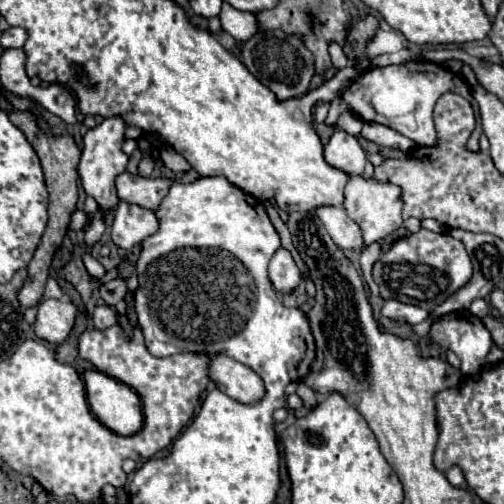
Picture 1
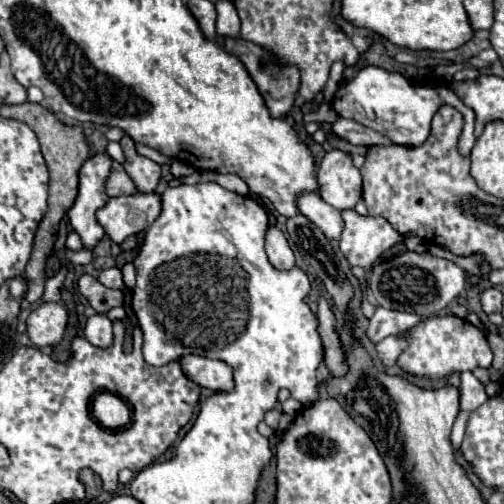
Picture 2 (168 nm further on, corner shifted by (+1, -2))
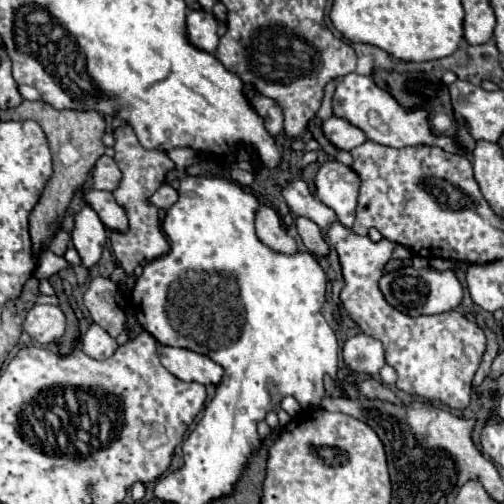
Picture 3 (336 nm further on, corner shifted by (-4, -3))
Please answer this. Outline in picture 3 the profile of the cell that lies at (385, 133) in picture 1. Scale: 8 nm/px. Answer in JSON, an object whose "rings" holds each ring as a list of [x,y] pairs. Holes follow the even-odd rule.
{"rings":[[[337,116],[323,122],[323,132],[333,142],[333,146],[337,146],[339,150],[353,150],[361,146],[363,142],[367,142],[367,136],[365,132],[361,132],[361,128]]]}

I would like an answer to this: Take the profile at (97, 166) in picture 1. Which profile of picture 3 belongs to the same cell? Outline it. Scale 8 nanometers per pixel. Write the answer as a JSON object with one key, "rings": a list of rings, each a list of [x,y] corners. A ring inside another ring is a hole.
{"rings":[[[83,204],[81,210],[75,214],[75,226],[71,236],[83,266],[91,268],[93,264],[97,264],[101,258],[103,246],[107,242],[107,228],[101,224],[97,212],[93,212],[89,204]]]}

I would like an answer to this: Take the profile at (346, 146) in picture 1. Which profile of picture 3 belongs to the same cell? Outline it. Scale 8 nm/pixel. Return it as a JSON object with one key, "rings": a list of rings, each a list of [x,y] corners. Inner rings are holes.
{"rings":[[[337,160],[325,162],[315,176],[317,198],[337,212],[337,218],[345,226],[353,226],[355,206],[361,188],[361,178],[351,166]]]}

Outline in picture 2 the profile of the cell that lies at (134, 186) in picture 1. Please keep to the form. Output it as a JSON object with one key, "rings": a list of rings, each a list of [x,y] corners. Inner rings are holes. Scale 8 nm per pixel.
{"rings":[[[112,161],[112,169],[110,169],[110,175],[106,181],[106,193],[108,193],[108,197],[136,193],[132,179],[128,179],[128,173],[122,169],[122,165],[118,161]]]}

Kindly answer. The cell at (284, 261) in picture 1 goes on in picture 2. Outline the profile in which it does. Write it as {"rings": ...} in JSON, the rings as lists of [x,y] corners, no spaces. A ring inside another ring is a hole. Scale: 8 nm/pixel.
{"rings":[[[276,225],[268,227],[264,247],[266,247],[266,255],[268,255],[270,263],[276,269],[292,269],[294,267],[294,253],[288,245],[288,239]]]}

